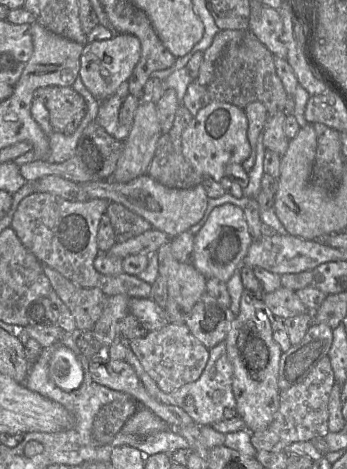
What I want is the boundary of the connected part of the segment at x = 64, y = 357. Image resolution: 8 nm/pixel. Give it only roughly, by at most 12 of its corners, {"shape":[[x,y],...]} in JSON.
{"shape":[[58,345],[49,361],[50,380],[65,392],[84,379],[80,360]]}

